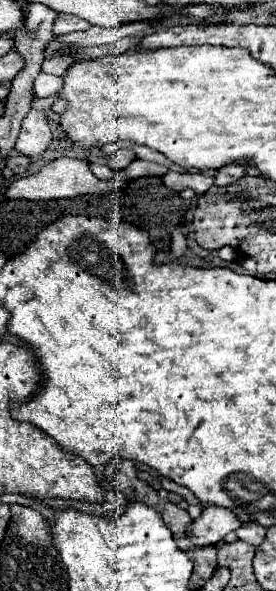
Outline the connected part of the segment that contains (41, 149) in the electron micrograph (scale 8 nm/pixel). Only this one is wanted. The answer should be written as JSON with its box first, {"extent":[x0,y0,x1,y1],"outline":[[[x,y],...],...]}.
{"extent":[16,110,52,156],"outline":[[[30,110],[28,116],[22,120],[22,128],[16,140],[16,150],[24,156],[40,156],[48,150],[52,142],[52,132],[48,126],[46,112]]]}

